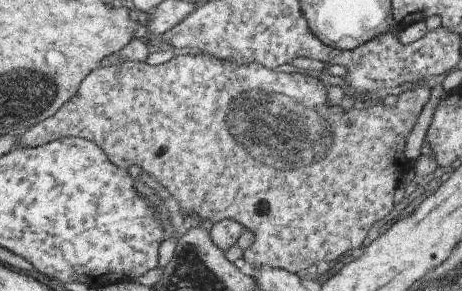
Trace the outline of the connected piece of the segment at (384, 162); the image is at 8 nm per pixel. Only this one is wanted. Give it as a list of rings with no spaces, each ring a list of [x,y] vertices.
[[[197,52],[180,54],[157,66],[151,66],[144,61],[124,61],[114,66],[95,68],[82,81],[75,95],[63,104],[54,116],[50,116],[19,135],[18,146],[20,148],[40,146],[59,138],[74,137],[94,142],[100,146],[100,150],[106,154],[106,158],[114,166],[128,169],[136,165],[140,168],[140,172],[147,172],[150,177],[153,177],[160,186],[164,187],[163,190],[170,192],[185,218],[197,215],[201,219],[198,221],[200,225],[205,221],[218,224],[223,220],[236,220],[238,224],[244,226],[244,230],[250,230],[254,238],[244,252],[247,267],[253,269],[256,266],[270,266],[270,268],[297,274],[318,261],[336,262],[346,252],[356,254],[369,235],[368,232],[371,229],[377,230],[377,227],[385,223],[386,216],[392,212],[396,188],[406,168],[410,166],[410,160],[405,152],[408,136],[430,99],[431,90],[426,82],[412,85],[411,90],[406,90],[397,96],[398,100],[394,106],[384,106],[382,101],[378,101],[366,108],[351,108],[345,111],[342,106],[329,104],[326,85],[316,76],[275,71],[262,66],[260,62],[250,62],[250,64],[236,64],[236,62],[226,62],[226,60],[222,62],[209,53]]]

